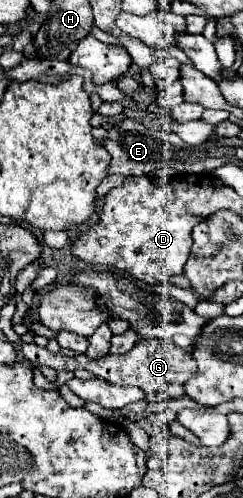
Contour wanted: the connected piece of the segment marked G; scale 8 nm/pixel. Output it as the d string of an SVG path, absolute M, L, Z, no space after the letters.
M126 330L124 334L116 334L114 336L114 348L110 350L110 354L104 358L98 358L98 360L92 360L84 354L80 354L80 356L54 354L48 348L40 348L36 344L22 344L22 352L24 352L26 360L32 362L32 366L48 366L54 370L78 370L78 368L82 368L82 370L92 372L96 378L106 380L114 386L138 386L146 392L148 402L166 402L170 398L186 396L184 384L196 374L196 360L192 358L192 354L188 354L186 350L176 346L174 340L160 340L160 338L152 338L152 340L142 338L140 340L136 330Z

